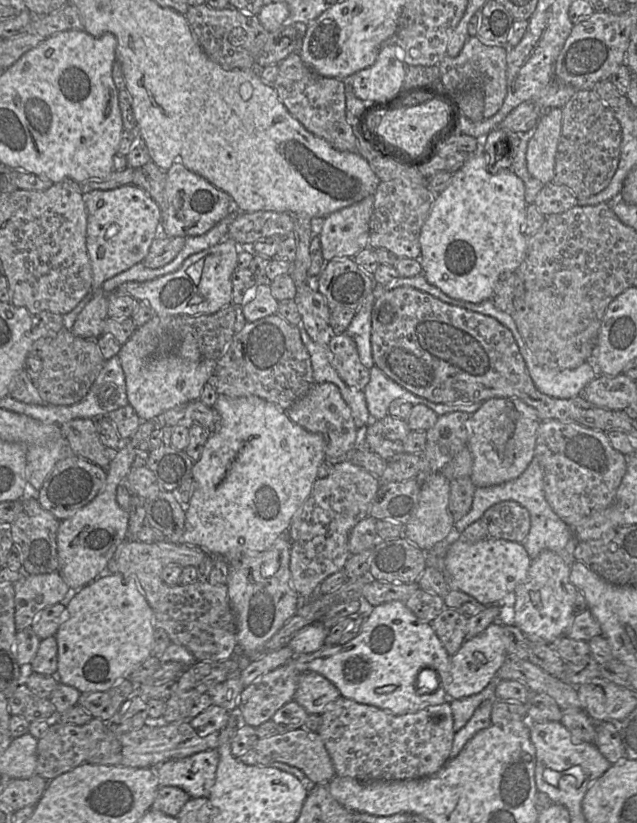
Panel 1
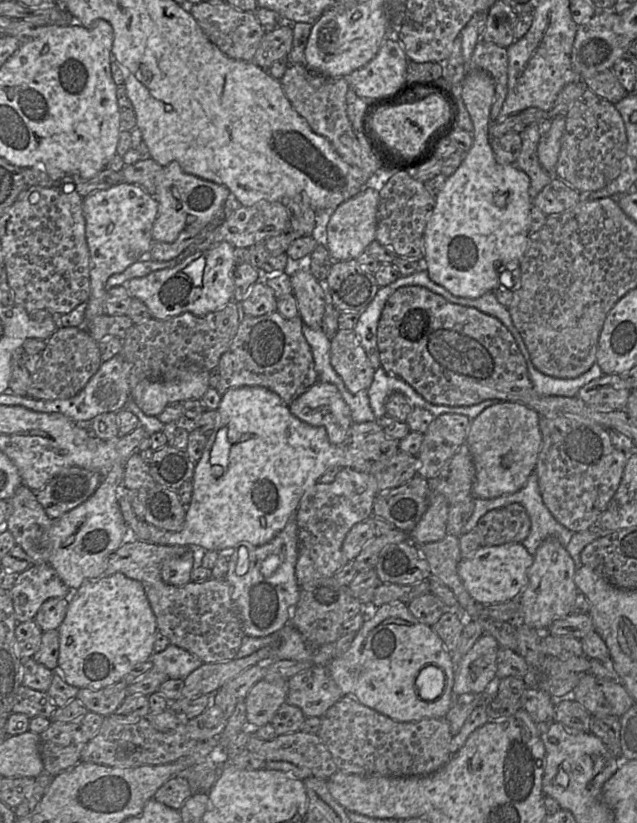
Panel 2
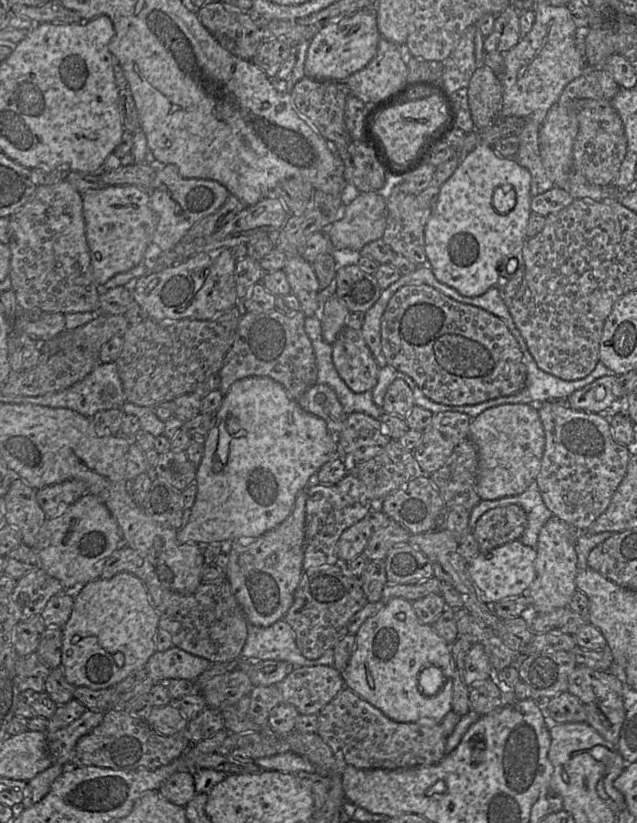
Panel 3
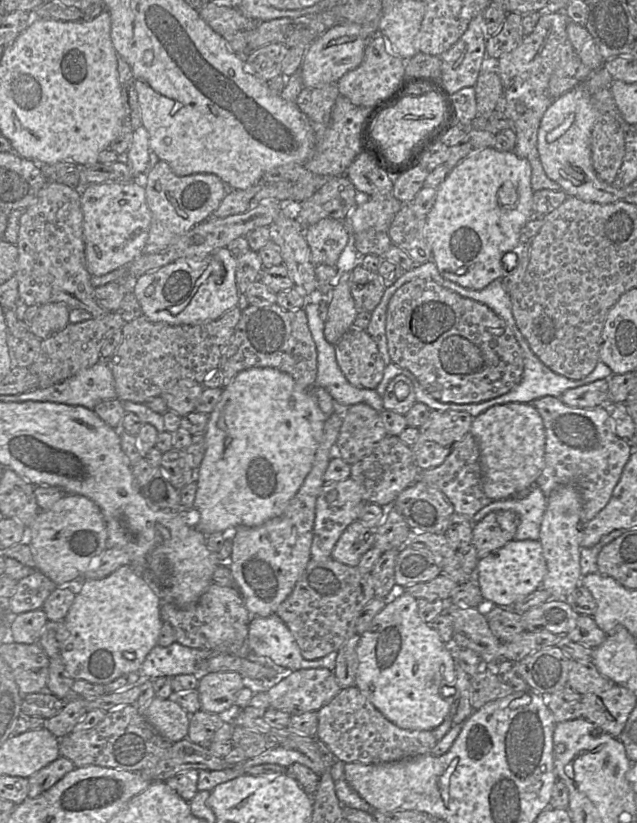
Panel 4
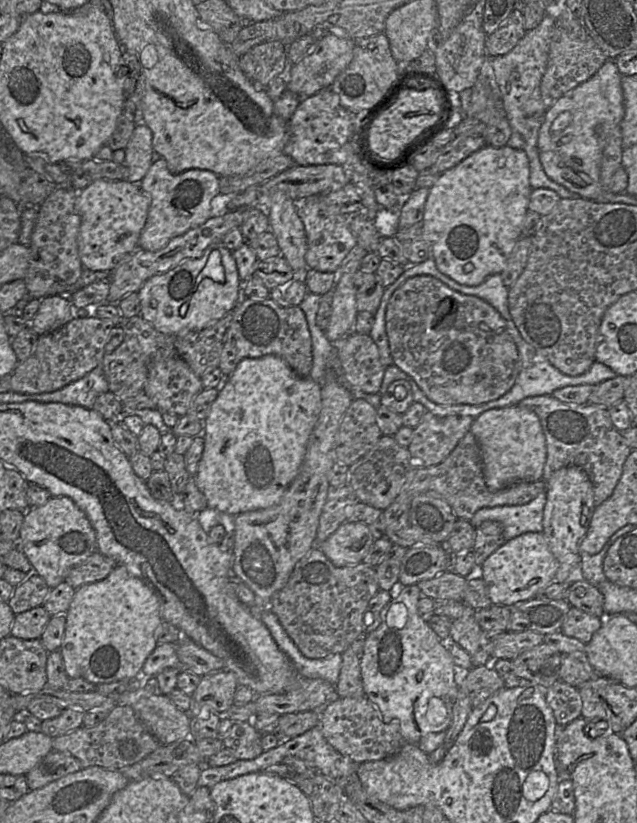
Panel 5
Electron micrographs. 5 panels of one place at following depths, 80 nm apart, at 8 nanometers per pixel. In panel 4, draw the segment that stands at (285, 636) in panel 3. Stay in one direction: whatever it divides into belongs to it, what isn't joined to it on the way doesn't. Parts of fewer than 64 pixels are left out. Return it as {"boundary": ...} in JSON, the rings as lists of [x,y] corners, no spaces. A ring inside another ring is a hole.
{"boundary":[[[277,614],[251,619],[248,653],[268,659],[283,672],[316,668],[334,672],[337,658],[337,652],[331,652],[317,660],[304,659],[292,633]]]}

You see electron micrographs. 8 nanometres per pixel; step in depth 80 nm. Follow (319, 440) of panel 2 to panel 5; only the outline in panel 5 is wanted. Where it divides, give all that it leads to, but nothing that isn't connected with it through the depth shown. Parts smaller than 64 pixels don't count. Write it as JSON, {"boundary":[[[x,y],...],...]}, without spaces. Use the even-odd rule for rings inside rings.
{"boundary":[[[268,354],[259,358],[242,359],[235,370],[229,375],[219,387],[217,398],[212,403],[209,415],[204,421],[204,450],[200,459],[195,476],[197,487],[207,500],[207,508],[217,509],[231,515],[242,512],[265,509],[280,502],[287,488],[297,476],[304,460],[310,435],[318,420],[321,410],[321,385],[310,377],[297,375],[292,368],[281,357]]]}

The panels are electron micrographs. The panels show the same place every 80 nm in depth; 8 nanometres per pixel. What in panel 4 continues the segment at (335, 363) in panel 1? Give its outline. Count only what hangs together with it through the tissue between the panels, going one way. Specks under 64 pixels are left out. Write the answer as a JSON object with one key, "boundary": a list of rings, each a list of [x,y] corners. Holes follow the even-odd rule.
{"boundary":[[[351,327],[335,344],[335,356],[339,368],[351,385],[376,390],[386,364],[376,342],[366,330]]]}

